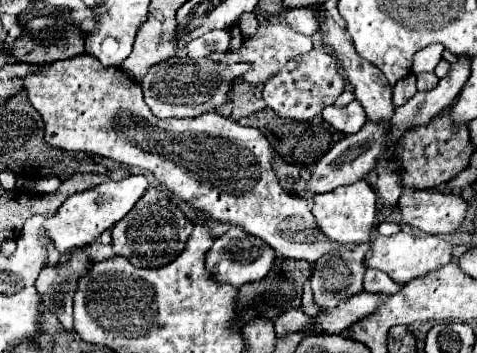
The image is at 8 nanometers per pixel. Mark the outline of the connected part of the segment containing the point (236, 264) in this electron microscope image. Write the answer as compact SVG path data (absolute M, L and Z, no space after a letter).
M231 227L221 237L215 237L211 249L205 255L205 269L213 275L217 283L239 289L245 283L261 281L269 273L273 261L275 253L271 247L265 247L265 243L259 243L259 239L253 239L251 235L245 235L245 231L237 231L237 227Z

